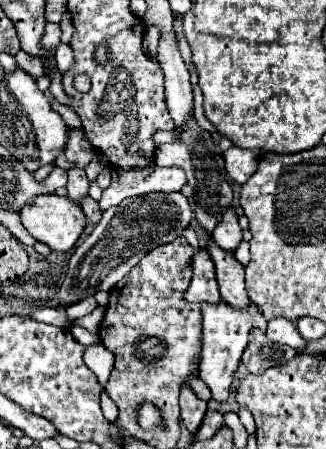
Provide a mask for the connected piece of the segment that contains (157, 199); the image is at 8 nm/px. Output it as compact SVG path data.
M181 191L175 193L149 193L143 197L131 197L121 205L107 209L97 223L95 231L73 251L69 259L69 271L65 283L71 283L69 297L61 297L59 307L69 307L97 291L113 289L151 249L175 241L191 223L193 213L187 197Z

